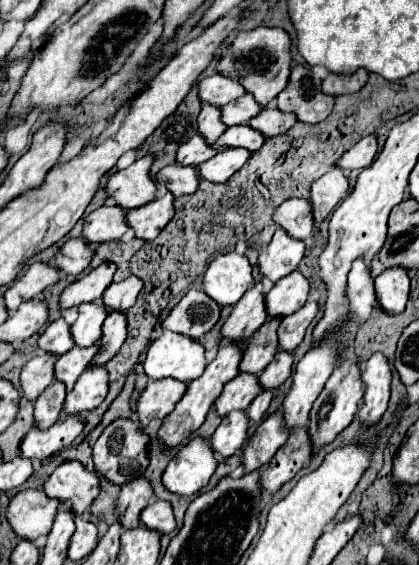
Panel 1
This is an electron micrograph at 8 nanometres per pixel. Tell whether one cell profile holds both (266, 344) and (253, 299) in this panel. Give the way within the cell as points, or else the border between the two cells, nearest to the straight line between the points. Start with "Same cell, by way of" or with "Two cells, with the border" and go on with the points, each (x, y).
Two cells, with the border (243, 344), (248, 342), (248, 339), (251, 339), (252, 335), (255, 335), (256, 331), (259, 331), (260, 327), (263, 327), (269, 318)

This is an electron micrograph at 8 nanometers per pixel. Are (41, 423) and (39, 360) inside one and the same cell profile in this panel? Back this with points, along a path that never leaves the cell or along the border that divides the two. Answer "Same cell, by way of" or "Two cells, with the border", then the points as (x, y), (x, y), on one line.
Two cells, with the border (34, 402), (46, 390), (46, 387), (49, 387), (55, 380)

